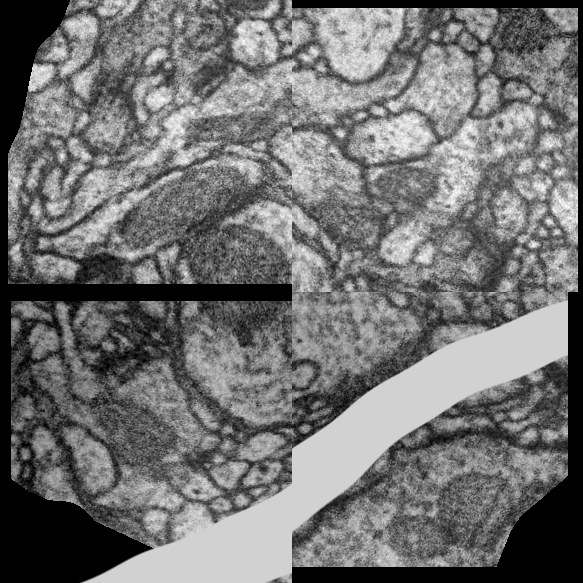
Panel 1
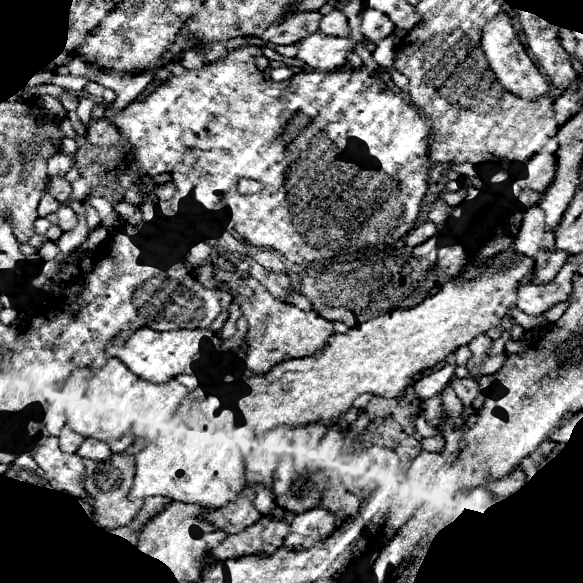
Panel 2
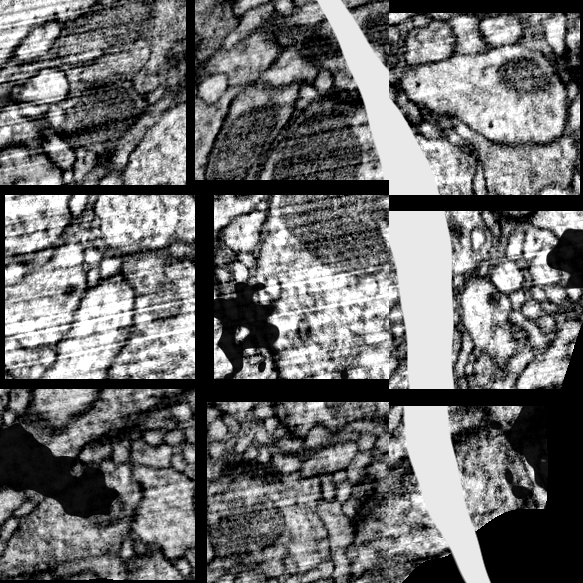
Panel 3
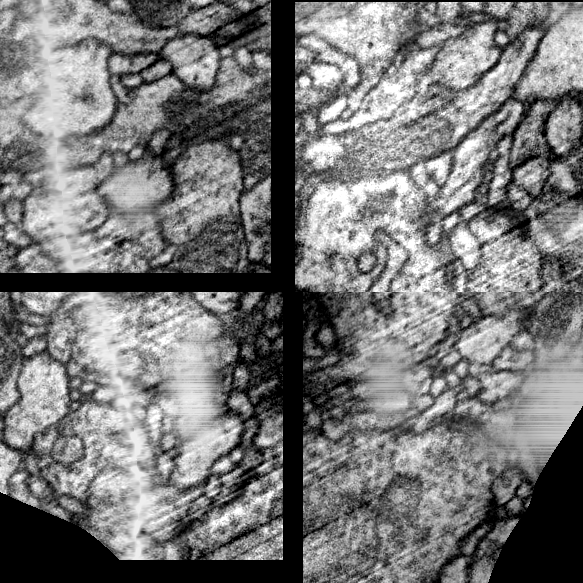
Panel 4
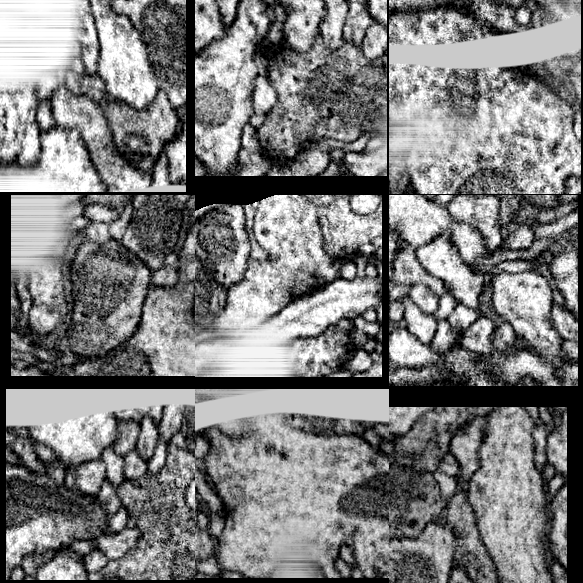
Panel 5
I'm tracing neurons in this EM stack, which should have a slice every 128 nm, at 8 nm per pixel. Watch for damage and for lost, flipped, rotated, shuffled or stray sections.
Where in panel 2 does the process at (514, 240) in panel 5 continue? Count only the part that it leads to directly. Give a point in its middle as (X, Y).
(472, 118)

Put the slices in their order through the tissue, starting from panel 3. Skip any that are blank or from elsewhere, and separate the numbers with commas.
3, 2, 1, 4, 5

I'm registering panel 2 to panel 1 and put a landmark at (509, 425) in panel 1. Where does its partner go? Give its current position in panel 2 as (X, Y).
(89, 79)

